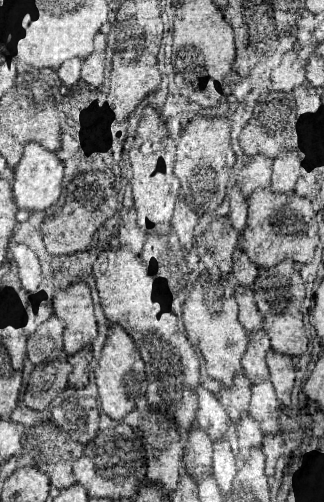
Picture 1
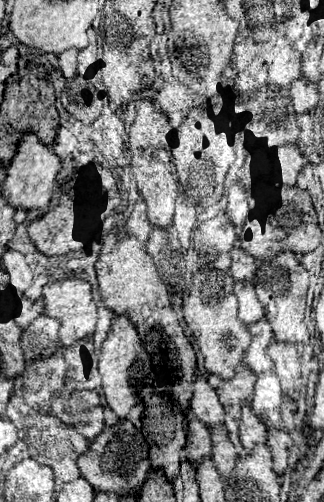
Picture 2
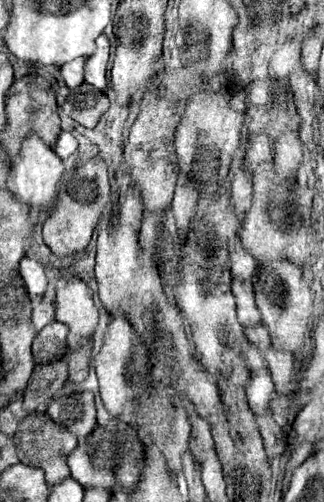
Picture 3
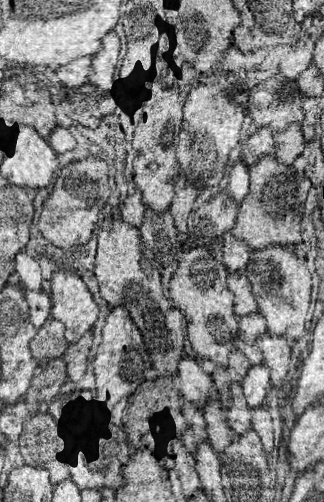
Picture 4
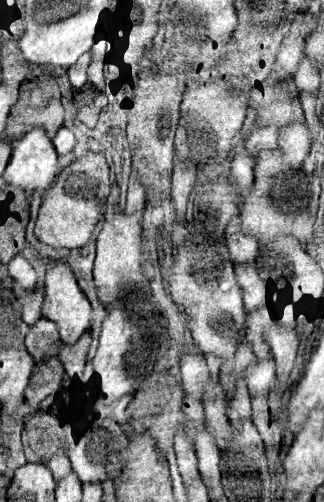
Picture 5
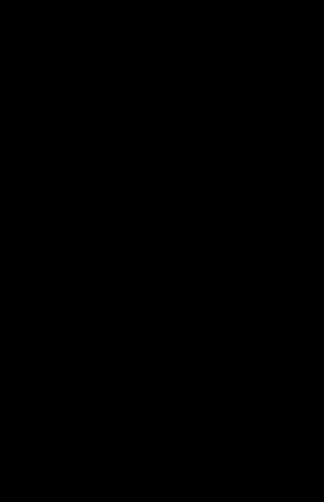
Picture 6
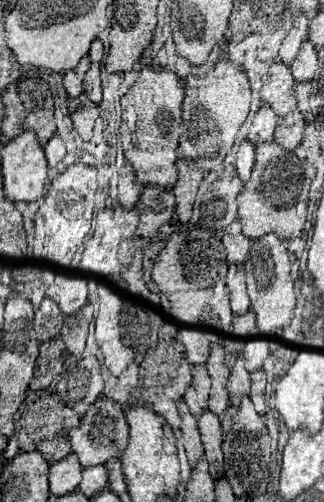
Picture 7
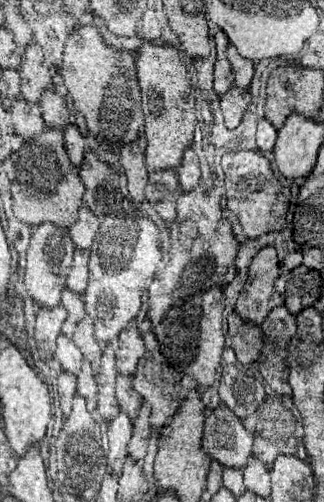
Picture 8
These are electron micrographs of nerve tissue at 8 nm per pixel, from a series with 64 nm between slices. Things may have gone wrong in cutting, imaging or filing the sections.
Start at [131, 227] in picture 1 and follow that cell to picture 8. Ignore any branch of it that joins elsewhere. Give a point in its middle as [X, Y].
[188, 174]

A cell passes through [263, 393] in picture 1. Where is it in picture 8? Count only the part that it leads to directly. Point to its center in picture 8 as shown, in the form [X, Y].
[67, 352]

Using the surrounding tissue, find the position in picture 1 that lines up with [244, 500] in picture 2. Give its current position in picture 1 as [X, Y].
[240, 499]

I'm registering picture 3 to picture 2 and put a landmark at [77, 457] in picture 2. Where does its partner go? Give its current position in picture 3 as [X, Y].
[67, 459]

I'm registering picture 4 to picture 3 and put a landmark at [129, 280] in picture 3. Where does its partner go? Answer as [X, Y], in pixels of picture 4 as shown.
[131, 281]

